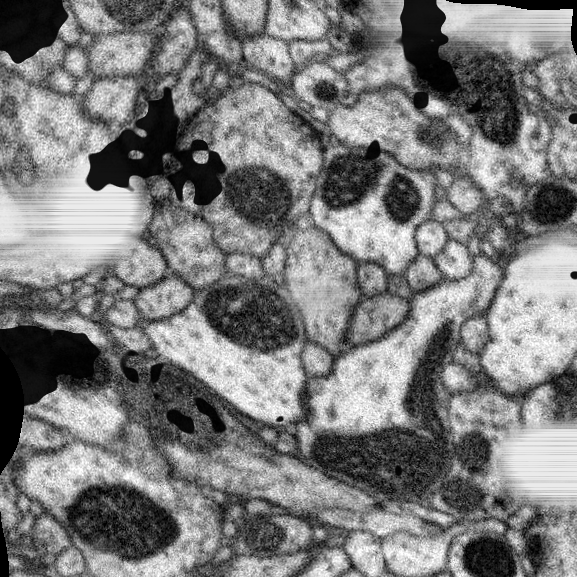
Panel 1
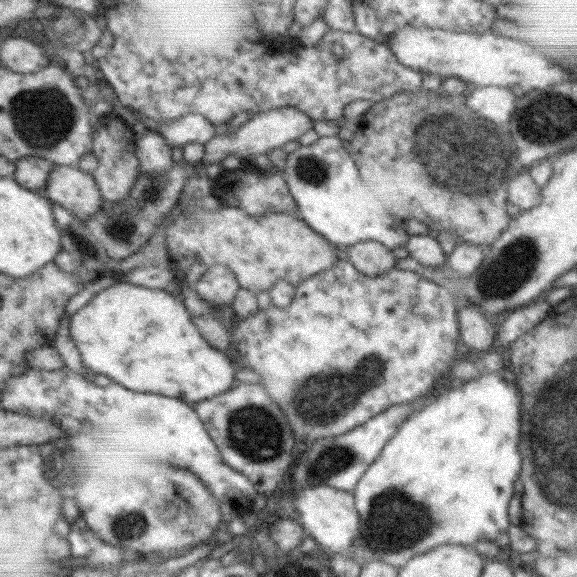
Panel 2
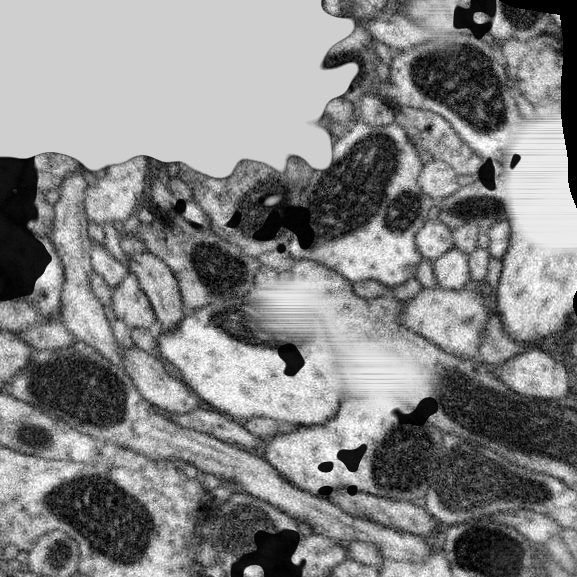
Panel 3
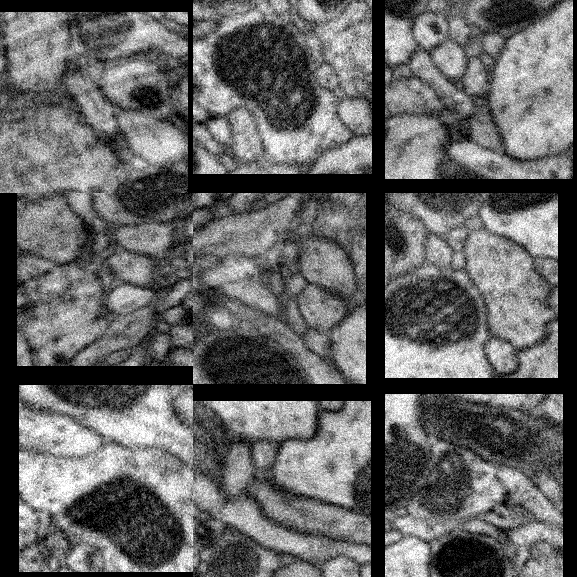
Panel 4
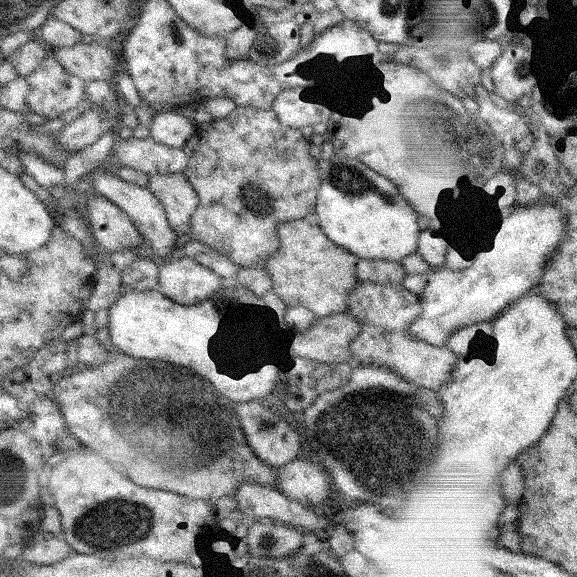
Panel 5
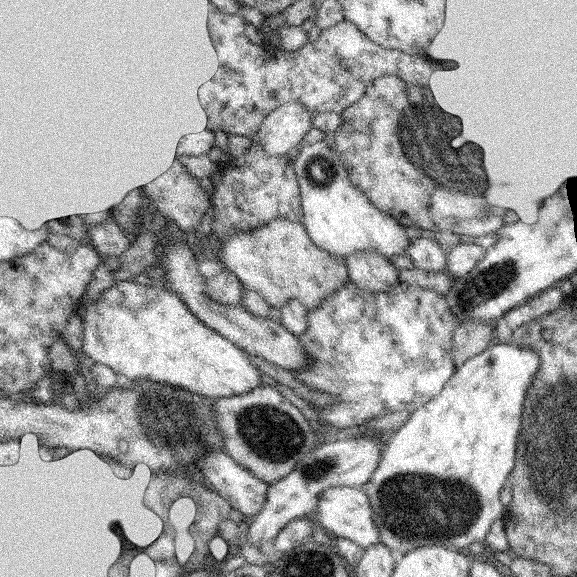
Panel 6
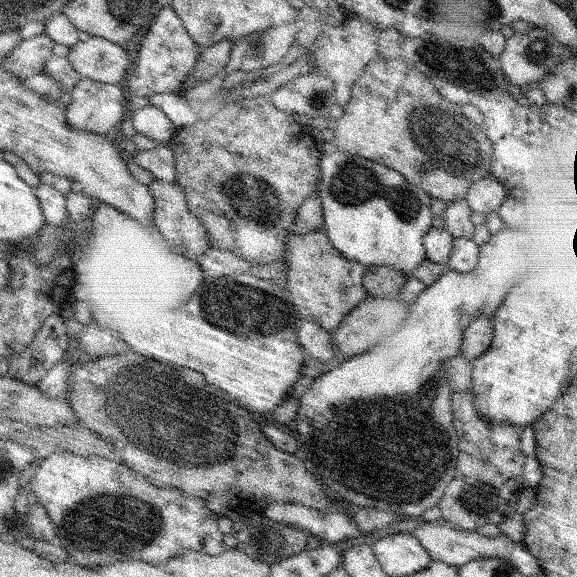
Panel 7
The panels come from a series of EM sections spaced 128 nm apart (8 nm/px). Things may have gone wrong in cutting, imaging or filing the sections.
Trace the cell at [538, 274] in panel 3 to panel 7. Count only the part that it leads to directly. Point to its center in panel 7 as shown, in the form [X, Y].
[540, 331]

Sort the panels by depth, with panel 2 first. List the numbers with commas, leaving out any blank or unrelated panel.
2, 6, 5, 7, 1, 4, 3

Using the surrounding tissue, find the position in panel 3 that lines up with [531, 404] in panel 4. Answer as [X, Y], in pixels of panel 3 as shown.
[553, 397]

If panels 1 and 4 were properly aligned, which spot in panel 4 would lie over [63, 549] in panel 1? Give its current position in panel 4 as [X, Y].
[77, 548]

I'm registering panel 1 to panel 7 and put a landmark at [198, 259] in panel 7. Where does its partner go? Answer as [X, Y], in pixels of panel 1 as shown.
[198, 266]

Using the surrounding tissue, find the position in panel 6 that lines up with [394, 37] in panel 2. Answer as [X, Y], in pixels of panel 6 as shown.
[393, 37]

